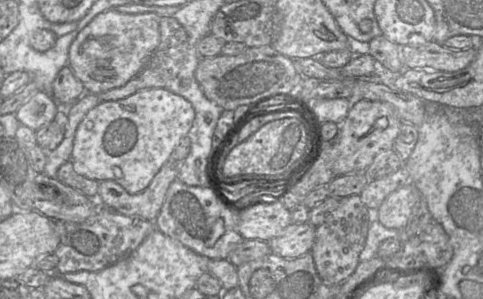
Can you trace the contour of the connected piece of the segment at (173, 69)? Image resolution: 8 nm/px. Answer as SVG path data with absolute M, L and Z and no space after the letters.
M173 16L160 18L160 43L147 65L124 86L98 94L101 102L124 99L138 91L150 88L163 88L169 80L177 77L188 50L188 35L183 26Z

